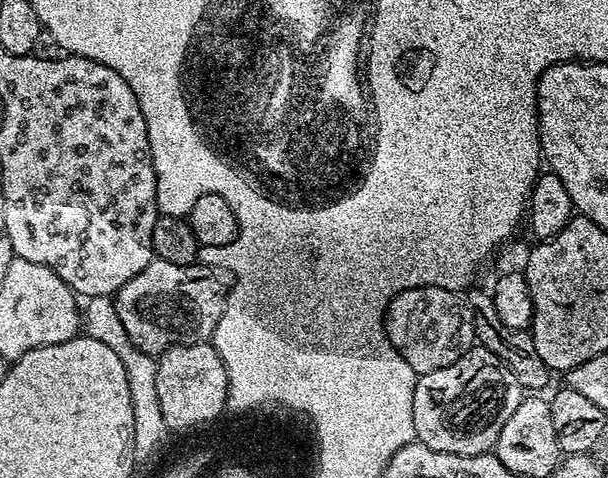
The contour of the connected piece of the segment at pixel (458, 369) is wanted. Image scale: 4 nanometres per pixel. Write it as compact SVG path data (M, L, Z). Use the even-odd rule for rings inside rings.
M473 347L450 367L419 374L414 387L414 431L421 445L450 455L473 457L495 446L506 419L522 399L518 379L490 350Z

